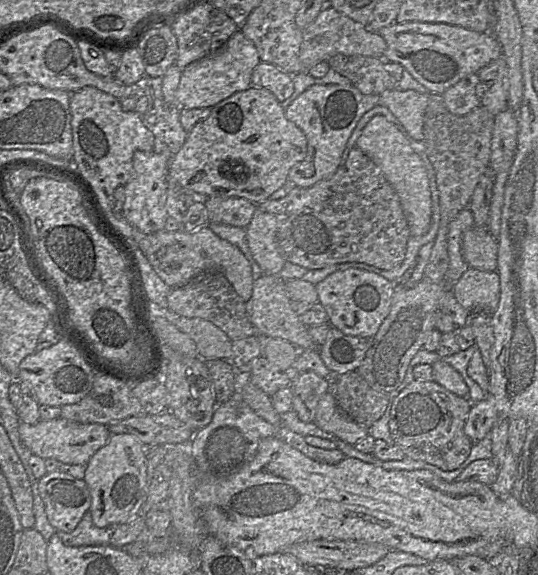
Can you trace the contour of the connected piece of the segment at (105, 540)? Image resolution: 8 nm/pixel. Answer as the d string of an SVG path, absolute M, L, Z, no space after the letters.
M88 509L73 531L70 533L56 531L55 533L66 546L99 546L109 545L111 528L99 528L95 526Z

